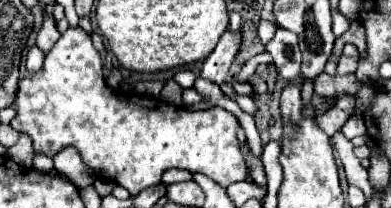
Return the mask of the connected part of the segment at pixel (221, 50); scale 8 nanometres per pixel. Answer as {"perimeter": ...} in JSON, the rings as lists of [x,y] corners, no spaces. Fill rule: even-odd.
{"perimeter":[[[226,31],[218,45],[214,47],[214,51],[202,61],[202,77],[216,83],[216,85],[224,85],[226,77],[228,77],[228,69],[234,61],[234,55],[238,51],[240,45],[240,33],[230,33]]]}

